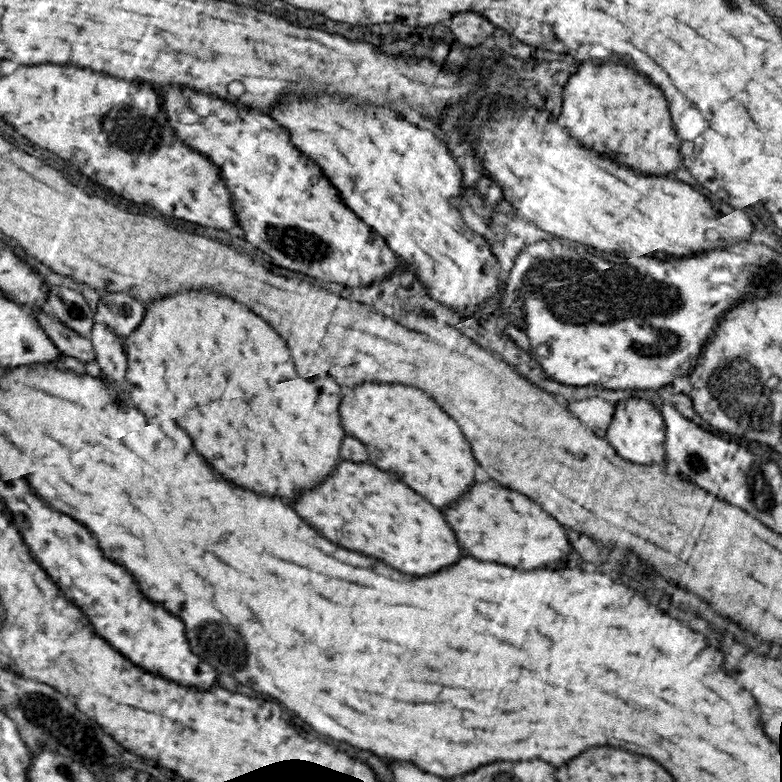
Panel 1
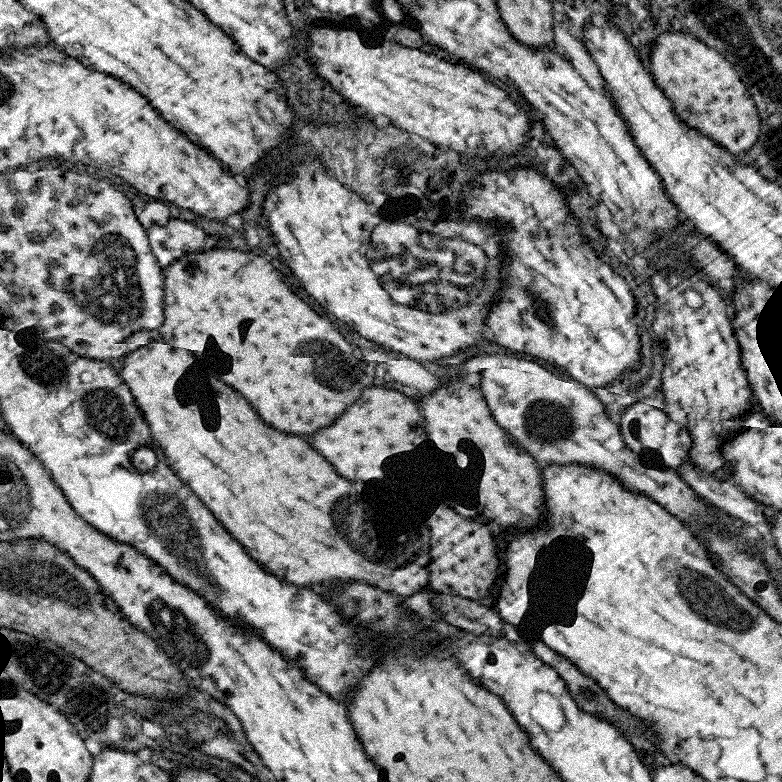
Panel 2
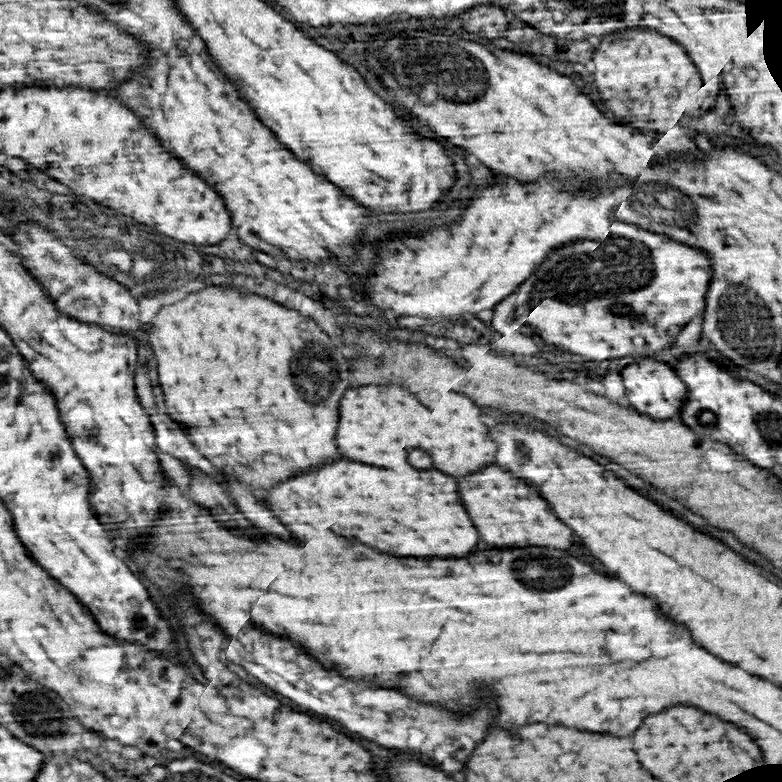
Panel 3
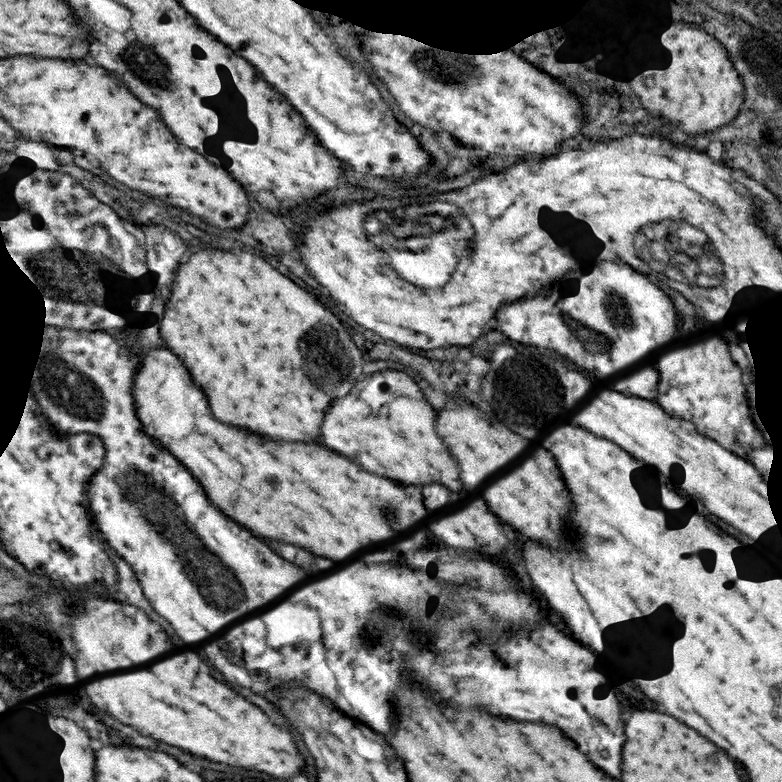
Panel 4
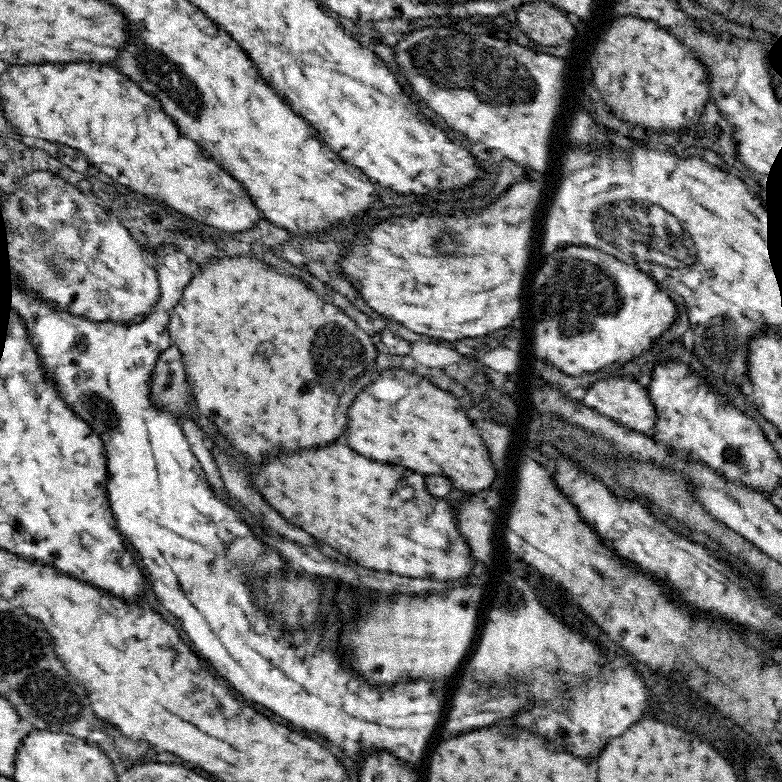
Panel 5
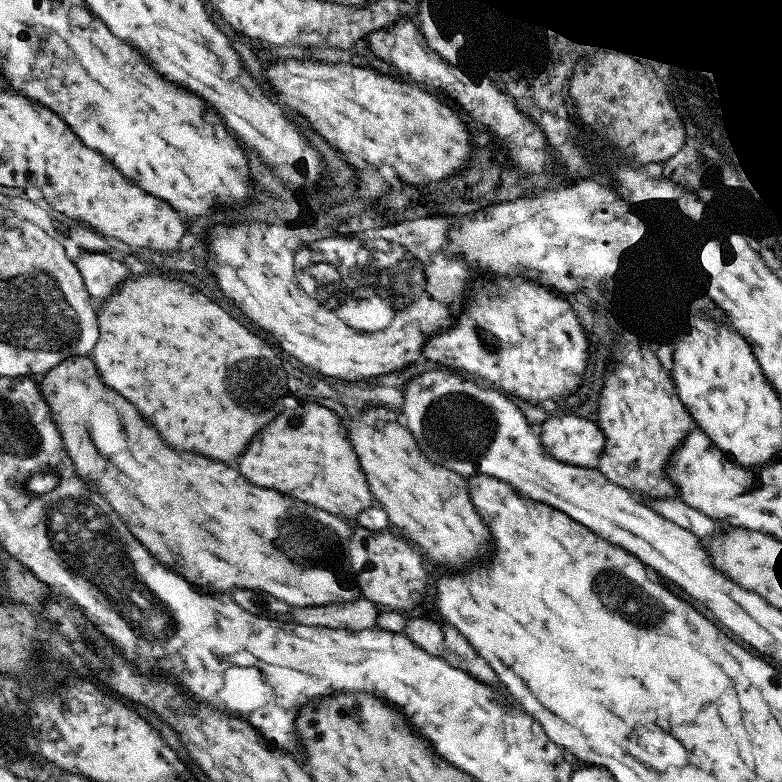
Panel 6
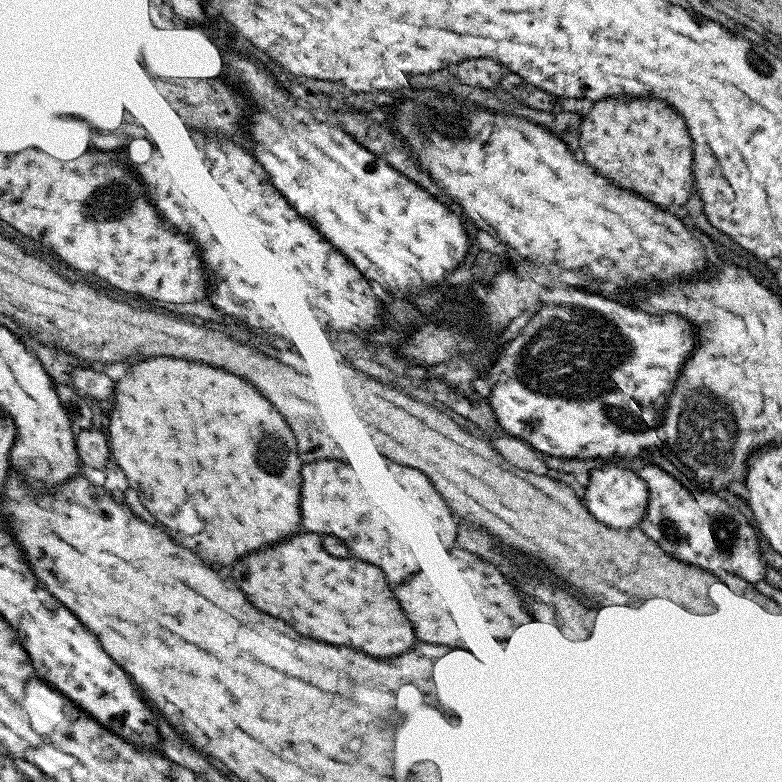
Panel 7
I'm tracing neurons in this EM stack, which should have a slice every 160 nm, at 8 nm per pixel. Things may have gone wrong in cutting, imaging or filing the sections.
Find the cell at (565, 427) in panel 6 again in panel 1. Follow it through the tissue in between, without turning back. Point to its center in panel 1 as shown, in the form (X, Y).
(637, 433)

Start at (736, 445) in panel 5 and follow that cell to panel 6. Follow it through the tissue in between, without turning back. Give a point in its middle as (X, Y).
(638, 411)

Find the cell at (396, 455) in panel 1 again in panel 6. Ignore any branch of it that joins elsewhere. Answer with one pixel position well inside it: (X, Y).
(305, 454)

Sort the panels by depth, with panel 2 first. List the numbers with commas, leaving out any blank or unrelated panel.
2, 6, 4, 5, 3, 7, 1

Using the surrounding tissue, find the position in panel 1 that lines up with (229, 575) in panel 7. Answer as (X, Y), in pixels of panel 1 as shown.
(261, 486)

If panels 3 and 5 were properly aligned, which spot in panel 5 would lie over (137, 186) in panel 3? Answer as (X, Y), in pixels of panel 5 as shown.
(167, 173)

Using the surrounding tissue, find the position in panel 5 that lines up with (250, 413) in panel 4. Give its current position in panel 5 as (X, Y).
(254, 404)

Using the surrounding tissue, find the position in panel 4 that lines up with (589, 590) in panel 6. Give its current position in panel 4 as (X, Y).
(642, 523)

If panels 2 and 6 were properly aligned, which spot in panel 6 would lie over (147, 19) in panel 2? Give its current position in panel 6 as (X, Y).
(64, 38)

